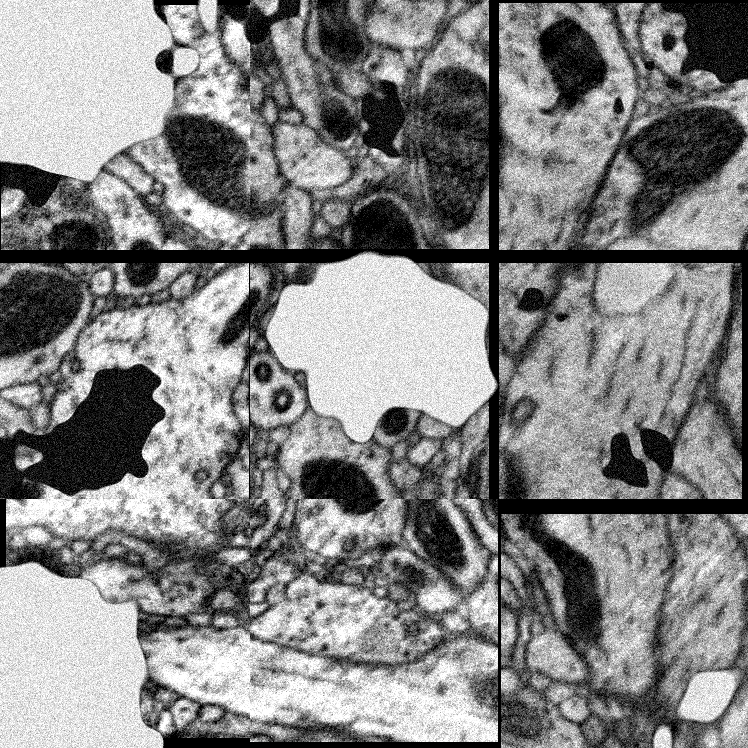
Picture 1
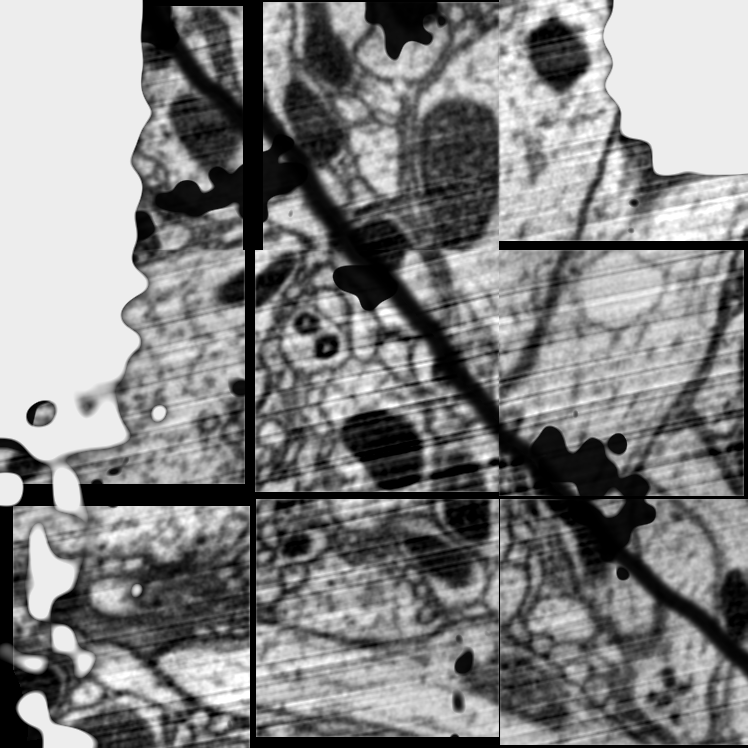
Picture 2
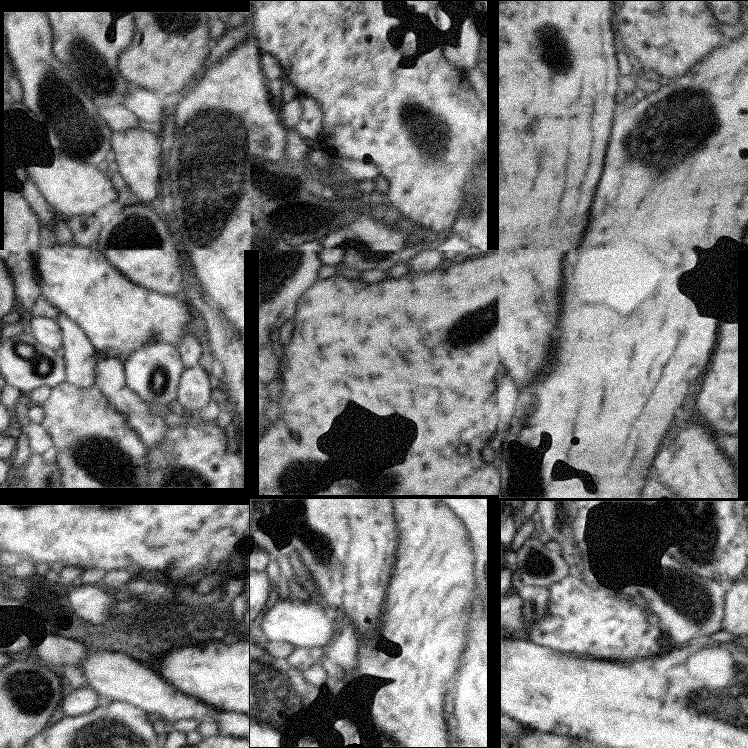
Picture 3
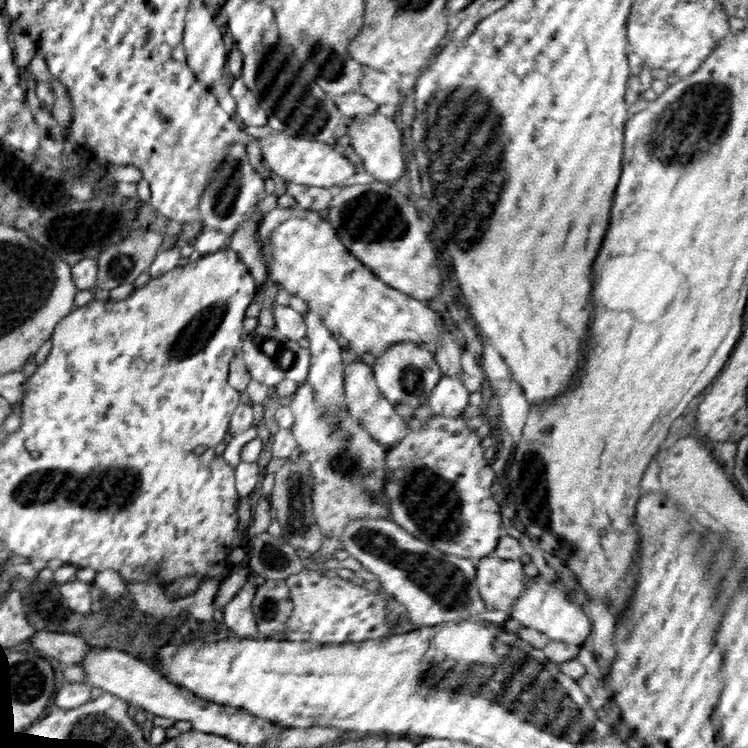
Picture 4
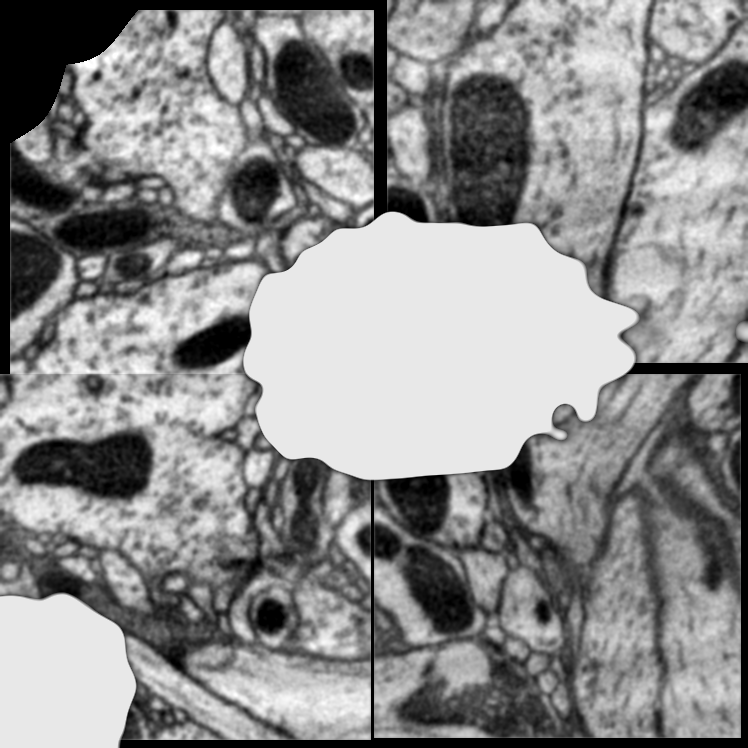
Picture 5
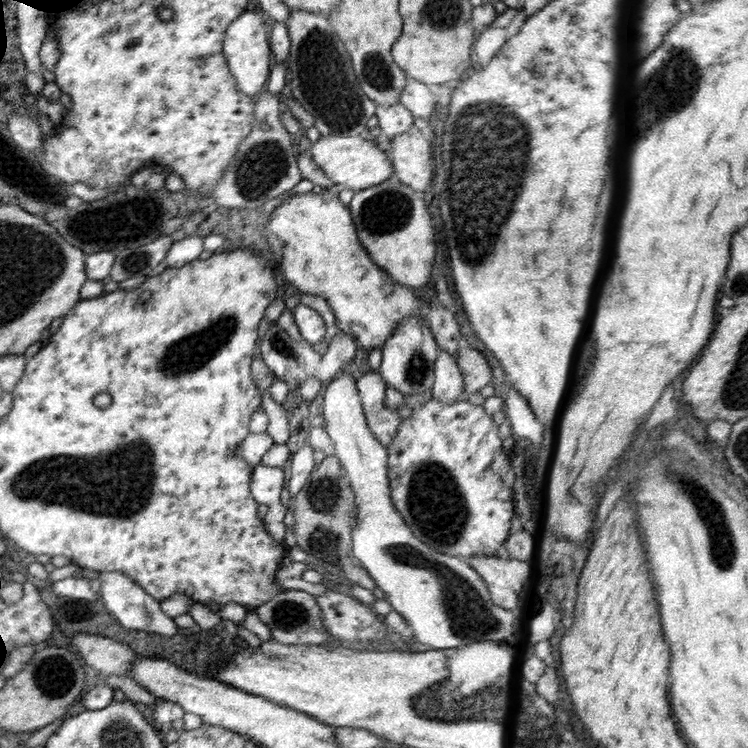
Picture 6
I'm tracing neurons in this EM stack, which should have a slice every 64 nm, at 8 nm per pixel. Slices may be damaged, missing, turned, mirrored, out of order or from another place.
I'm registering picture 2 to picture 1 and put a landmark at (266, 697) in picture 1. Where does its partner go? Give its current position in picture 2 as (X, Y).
(282, 686)

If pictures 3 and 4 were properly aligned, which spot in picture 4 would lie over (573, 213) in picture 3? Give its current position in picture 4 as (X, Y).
(589, 220)

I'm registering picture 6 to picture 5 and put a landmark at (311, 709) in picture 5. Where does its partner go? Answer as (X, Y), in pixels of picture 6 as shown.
(332, 694)

